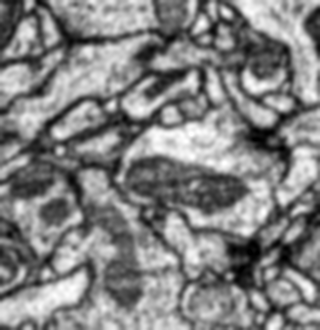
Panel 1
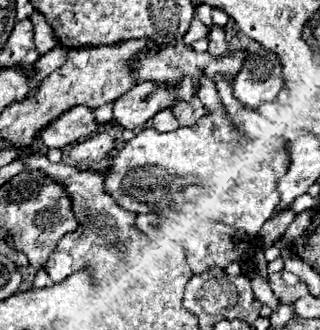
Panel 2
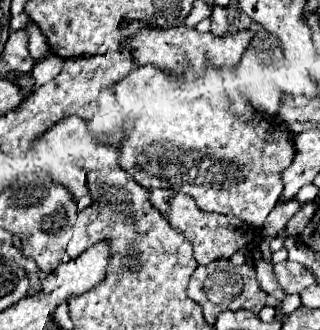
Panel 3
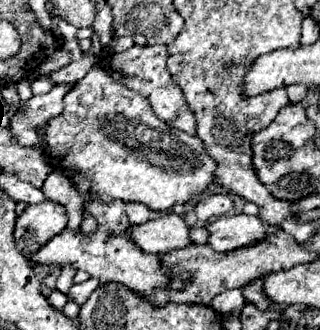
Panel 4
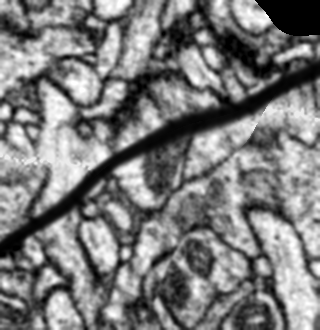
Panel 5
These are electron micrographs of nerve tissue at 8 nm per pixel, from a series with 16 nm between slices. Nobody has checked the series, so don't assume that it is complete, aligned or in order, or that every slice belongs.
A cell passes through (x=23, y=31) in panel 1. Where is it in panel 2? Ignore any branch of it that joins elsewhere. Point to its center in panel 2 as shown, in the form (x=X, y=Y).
(x=21, y=49)

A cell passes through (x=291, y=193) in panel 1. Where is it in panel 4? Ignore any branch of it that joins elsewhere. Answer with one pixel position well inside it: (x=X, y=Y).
(x=38, y=108)

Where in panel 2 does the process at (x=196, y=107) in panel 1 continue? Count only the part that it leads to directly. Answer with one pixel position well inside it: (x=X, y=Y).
(x=187, y=113)

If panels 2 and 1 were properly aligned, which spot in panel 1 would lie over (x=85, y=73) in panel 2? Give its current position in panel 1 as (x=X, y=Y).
(x=91, y=66)

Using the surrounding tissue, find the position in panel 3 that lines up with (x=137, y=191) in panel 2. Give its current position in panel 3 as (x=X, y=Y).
(x=153, y=167)

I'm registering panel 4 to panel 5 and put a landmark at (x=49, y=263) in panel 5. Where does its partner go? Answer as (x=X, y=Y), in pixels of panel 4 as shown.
(x=242, y=288)

